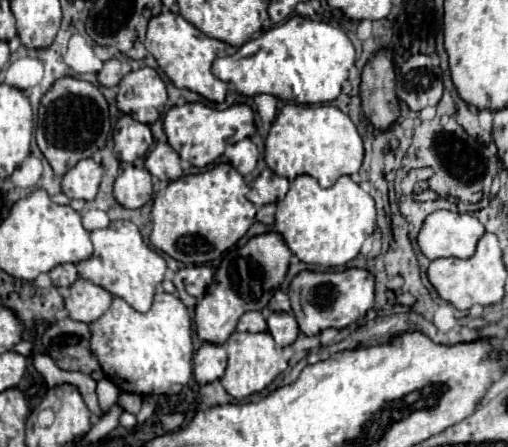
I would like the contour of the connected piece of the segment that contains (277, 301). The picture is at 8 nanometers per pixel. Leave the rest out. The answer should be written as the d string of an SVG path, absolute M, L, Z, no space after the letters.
M278 289L278 291L272 295L272 299L270 299L268 307L270 307L272 311L284 311L284 313L290 313L292 309L290 309L288 293L284 293L284 291L280 291L280 289Z

